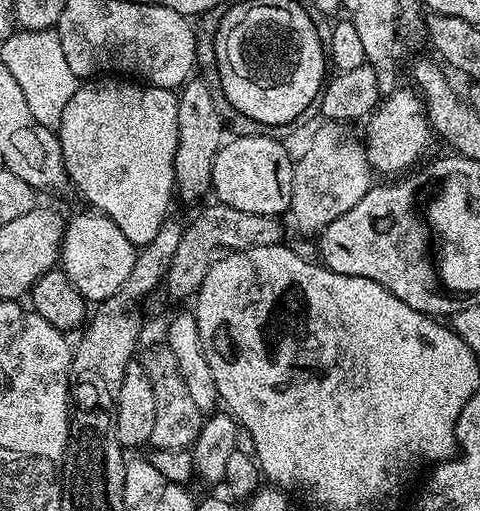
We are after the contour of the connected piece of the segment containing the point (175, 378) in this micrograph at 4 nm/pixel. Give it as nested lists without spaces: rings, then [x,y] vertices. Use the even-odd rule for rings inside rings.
[[[160,342],[155,348],[148,349],[143,356],[141,353],[140,363],[144,366],[144,374],[148,374],[148,382],[152,382],[152,394],[156,394],[156,422],[152,426],[150,444],[154,448],[190,450],[201,432],[204,414],[188,394],[187,383],[181,377],[175,355],[166,342]]]

